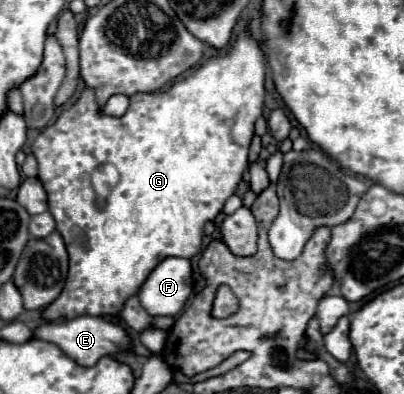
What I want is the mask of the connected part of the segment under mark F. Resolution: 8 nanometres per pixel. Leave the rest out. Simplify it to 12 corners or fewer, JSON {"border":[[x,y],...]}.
{"border":[[163,259],[139,291],[155,317],[179,315],[193,293],[191,261]]}

